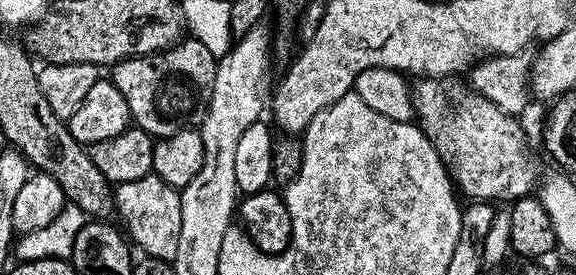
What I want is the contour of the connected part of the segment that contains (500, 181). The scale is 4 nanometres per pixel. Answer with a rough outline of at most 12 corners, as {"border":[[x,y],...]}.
{"border":[[422,76],[413,111],[477,203],[534,192],[516,116]]}

